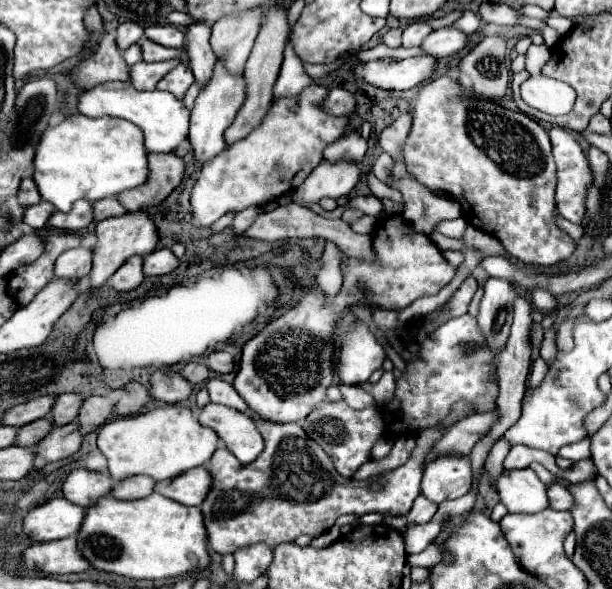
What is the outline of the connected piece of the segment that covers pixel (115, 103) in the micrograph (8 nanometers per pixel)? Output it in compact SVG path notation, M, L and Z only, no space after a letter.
M101 84L99 88L87 90L79 98L79 112L89 118L101 116L117 116L137 124L145 134L145 144L149 152L173 152L183 140L189 136L189 110L181 100L177 100L171 92L141 92L131 84Z

